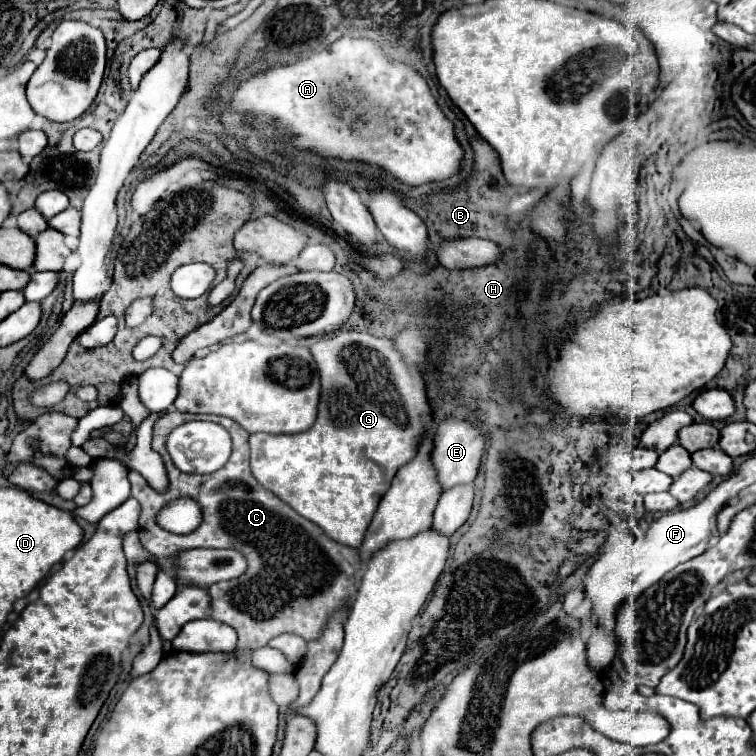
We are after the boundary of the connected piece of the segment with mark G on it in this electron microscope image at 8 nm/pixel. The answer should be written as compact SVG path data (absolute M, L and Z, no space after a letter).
M339 331L321 337L309 349L321 375L317 421L311 429L293 435L253 433L249 437L251 471L265 489L275 493L301 517L319 525L327 537L357 549L395 473L417 455L419 443L427 431L431 413L425 385L419 371L411 363L405 363L405 357L389 339L359 331Z

